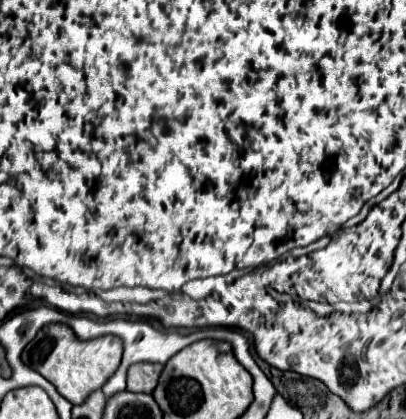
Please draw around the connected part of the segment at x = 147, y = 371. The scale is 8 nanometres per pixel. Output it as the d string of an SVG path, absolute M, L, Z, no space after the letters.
M136 363L128 371L128 391L132 393L152 393L158 385L158 377L164 365L160 363Z

